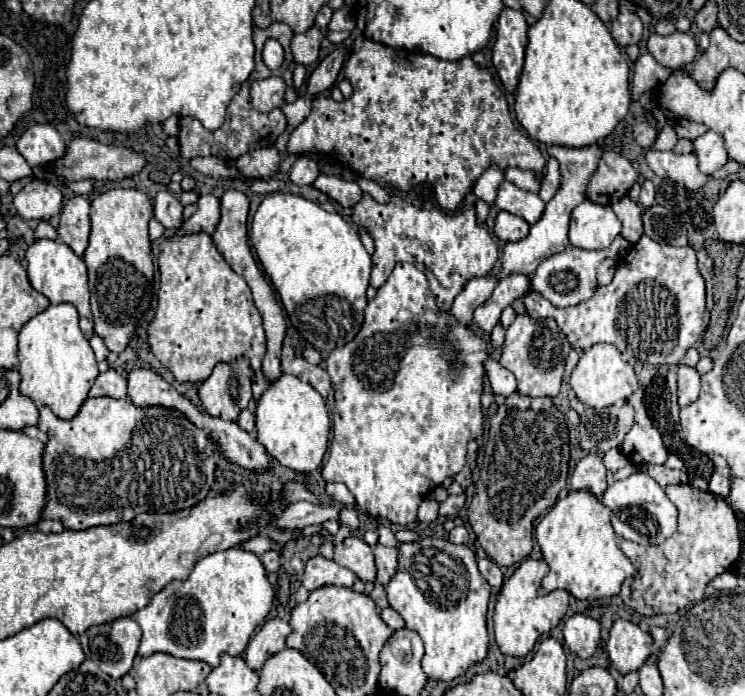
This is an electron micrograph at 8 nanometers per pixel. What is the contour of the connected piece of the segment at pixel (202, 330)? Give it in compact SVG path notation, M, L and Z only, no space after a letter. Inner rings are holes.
M208 233L190 235L170 235L160 243L158 255L160 269L160 289L158 307L154 319L150 321L146 335L148 347L158 357L158 361L176 377L180 383L202 383L210 377L218 363L234 363L240 357L250 361L252 373L260 369L262 355L266 349L266 335L262 327L262 317L252 303L252 293L246 281L232 271L232 267L218 253L212 237Z

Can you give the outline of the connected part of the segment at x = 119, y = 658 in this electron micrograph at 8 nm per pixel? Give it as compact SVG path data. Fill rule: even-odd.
M120 617L112 623L90 627L86 635L90 659L102 671L106 671L112 679L120 679L130 671L142 637L134 619Z

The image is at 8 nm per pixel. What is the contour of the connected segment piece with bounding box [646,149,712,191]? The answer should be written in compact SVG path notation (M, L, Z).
M648 149L646 161L658 177L668 177L676 183L682 183L690 191L698 191L700 187L704 187L712 179L712 177L700 173L698 157L694 153L676 155L674 151Z

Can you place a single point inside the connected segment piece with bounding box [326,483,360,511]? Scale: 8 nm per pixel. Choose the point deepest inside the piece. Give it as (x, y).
(338, 492)

